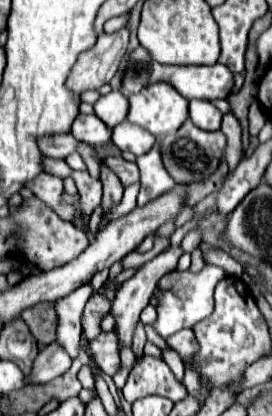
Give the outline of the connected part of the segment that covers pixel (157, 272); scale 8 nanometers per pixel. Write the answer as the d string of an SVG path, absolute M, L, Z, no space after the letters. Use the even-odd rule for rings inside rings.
M174 245L166 247L166 249L164 249L162 253L158 253L152 261L144 263L144 265L134 273L134 277L130 277L128 281L124 281L124 283L120 285L120 289L118 289L118 293L116 293L116 299L114 299L114 303L112 303L112 313L114 313L114 317L116 317L118 337L120 337L120 341L122 341L124 345L132 345L134 327L136 327L136 323L138 323L138 319L140 319L142 309L150 303L152 291L156 289L156 281L158 281L162 275L166 275L168 271L176 269L176 263L178 263L178 259L180 259L182 253L184 253L184 251L182 251L180 245L176 245L176 247L174 247Z

